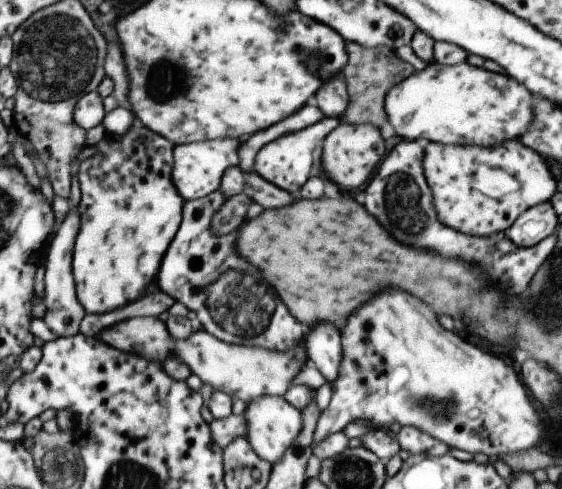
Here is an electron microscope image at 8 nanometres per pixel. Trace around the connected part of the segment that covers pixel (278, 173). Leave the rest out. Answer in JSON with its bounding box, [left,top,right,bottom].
[253,116,342,195]

